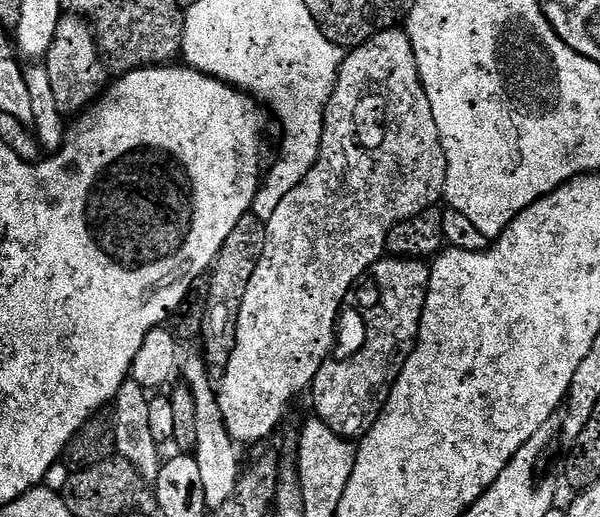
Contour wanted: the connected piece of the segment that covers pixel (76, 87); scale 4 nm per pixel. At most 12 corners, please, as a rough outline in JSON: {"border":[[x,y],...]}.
{"border":[[62,16],[43,58],[61,111],[97,100],[105,69],[92,28]]}

